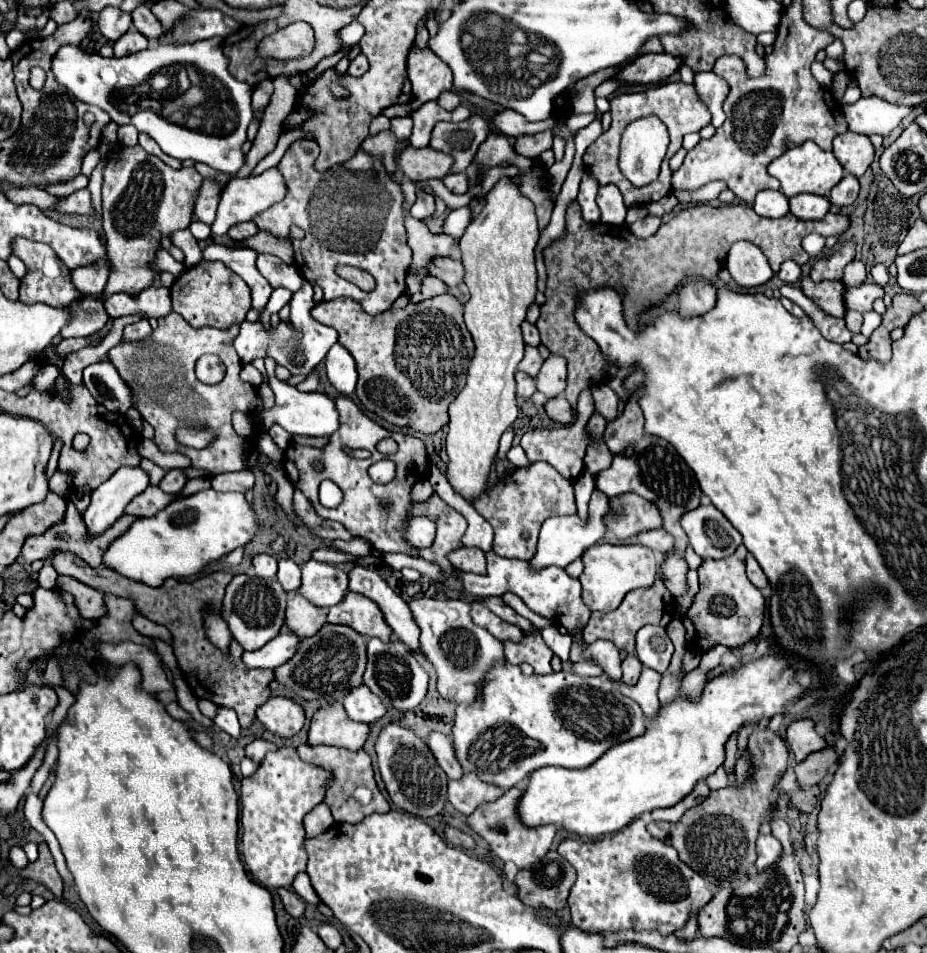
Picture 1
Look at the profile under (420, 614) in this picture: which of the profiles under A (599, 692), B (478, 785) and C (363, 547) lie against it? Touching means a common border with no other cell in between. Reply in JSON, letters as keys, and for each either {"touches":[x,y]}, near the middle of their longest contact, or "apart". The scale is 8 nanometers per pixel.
{"A":{"touches":[480,683]},"B":"apart","C":"apart"}

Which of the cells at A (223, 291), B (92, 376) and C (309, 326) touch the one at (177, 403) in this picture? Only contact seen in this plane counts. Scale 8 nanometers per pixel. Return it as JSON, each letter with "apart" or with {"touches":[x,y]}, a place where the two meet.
{"A":{"touches":[202,326]},"B":{"touches":[122,379]},"C":{"touches":[234,348]}}

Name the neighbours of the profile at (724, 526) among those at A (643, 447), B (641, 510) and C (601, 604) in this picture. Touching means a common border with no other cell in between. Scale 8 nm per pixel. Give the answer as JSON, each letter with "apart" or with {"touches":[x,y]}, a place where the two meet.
{"A":{"touches":[681,523]},"B":"apart","C":"apart"}

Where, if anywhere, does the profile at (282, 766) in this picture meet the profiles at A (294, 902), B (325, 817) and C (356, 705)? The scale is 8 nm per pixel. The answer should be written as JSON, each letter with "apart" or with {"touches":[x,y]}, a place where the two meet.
{"A":{"touches":[285,888]},"B":{"touches":[305,815]},"C":"apart"}

